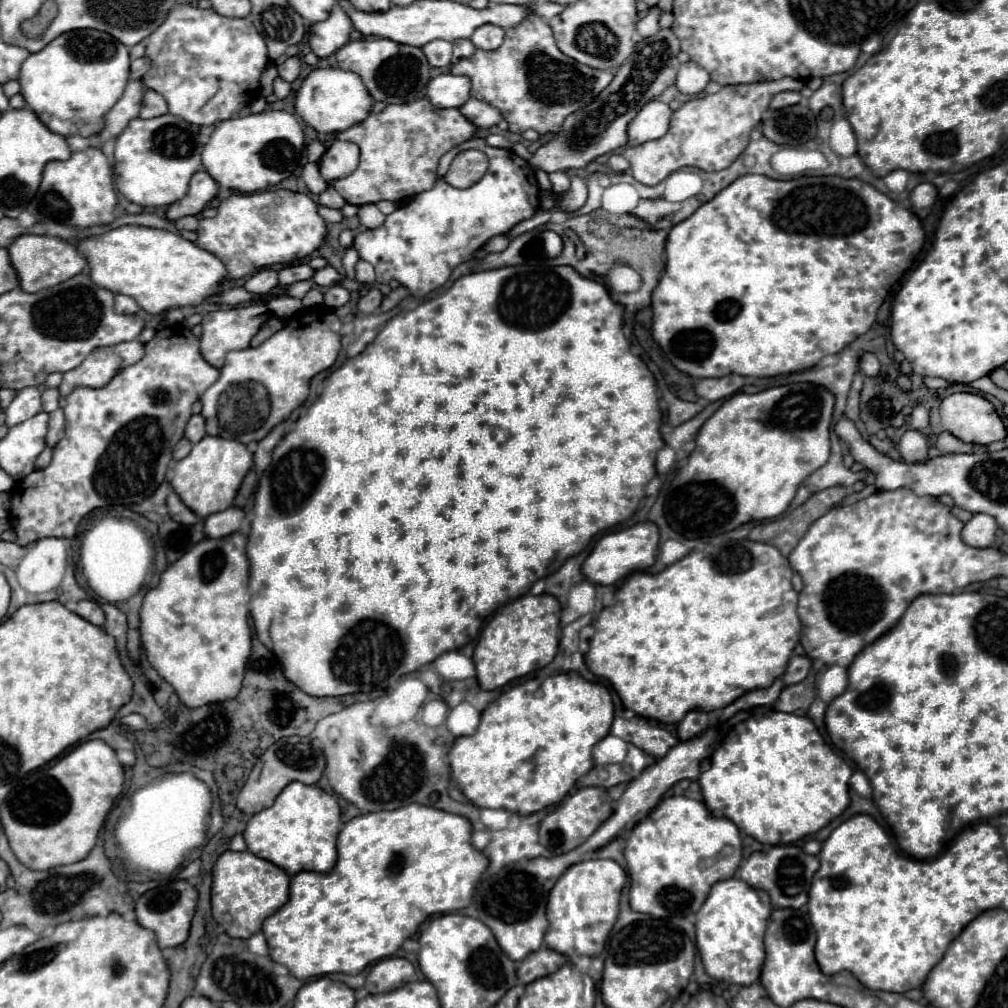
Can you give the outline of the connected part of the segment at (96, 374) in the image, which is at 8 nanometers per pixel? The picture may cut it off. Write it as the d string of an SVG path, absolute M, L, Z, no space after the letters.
M139 340L97 348L77 368L63 374L59 392L61 396L67 396L75 386L105 386L117 374L117 370L139 362L139 358L143 358L143 344Z

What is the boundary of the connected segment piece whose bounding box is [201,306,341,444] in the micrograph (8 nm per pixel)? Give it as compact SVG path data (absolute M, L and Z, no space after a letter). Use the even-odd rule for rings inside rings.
M313 308L309 312L301 312L295 314L293 318L289 318L283 330L279 330L277 334L273 334L269 340L265 340L261 346L257 348L247 348L247 350L239 350L239 352L229 352L225 366L221 368L221 376L219 380L201 396L201 416L205 418L207 424L207 434L209 436L225 436L225 438L233 438L241 444L249 444L249 442L259 442L261 438L265 438L277 424L281 424L285 418L289 418L289 414L299 408L307 394L309 394L309 382L311 378L333 366L339 350L341 350L341 322L335 314L333 308ZM245 382L253 382L253 384L261 384L267 390L267 398L269 398L269 414L265 418L261 418L261 426L253 428L253 430L245 430L245 432L237 432L231 434L227 430L221 428L219 418L217 418L217 406L219 406L219 396L233 384L245 384Z

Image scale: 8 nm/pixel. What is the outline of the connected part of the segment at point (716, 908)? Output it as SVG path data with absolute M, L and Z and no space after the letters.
M729 878L723 882L717 882L705 904L701 906L701 910L697 912L697 950L701 956L701 962L705 966L705 972L723 982L723 984L741 984L741 986L749 986L753 982L759 980L761 976L761 968L765 962L765 948L763 948L763 934L767 928L767 920L771 914L771 902L769 902L769 894L757 888L751 888L747 882L739 880L739 878Z

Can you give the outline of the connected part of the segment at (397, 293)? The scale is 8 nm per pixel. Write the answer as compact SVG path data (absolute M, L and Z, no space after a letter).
M399 286L399 288L395 288L395 290L391 290L385 298L383 298L383 302L381 302L381 310L383 312L389 312L391 308L395 308L403 298L407 298L409 294L407 294L407 290L403 288L403 286Z

